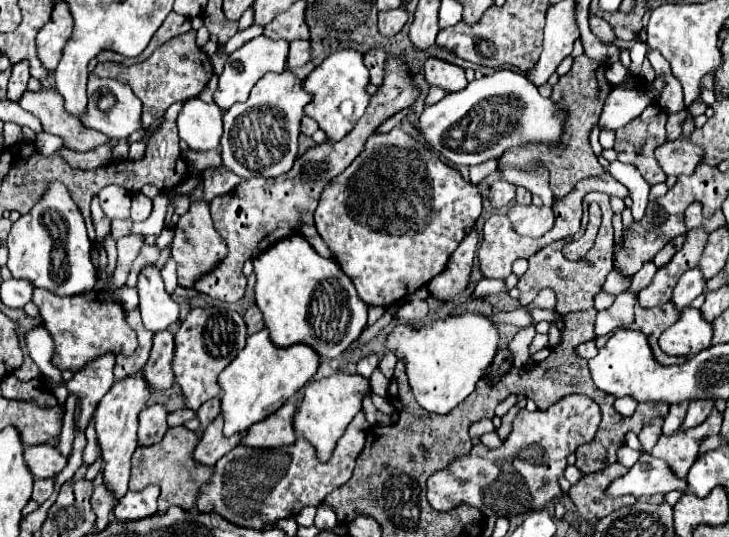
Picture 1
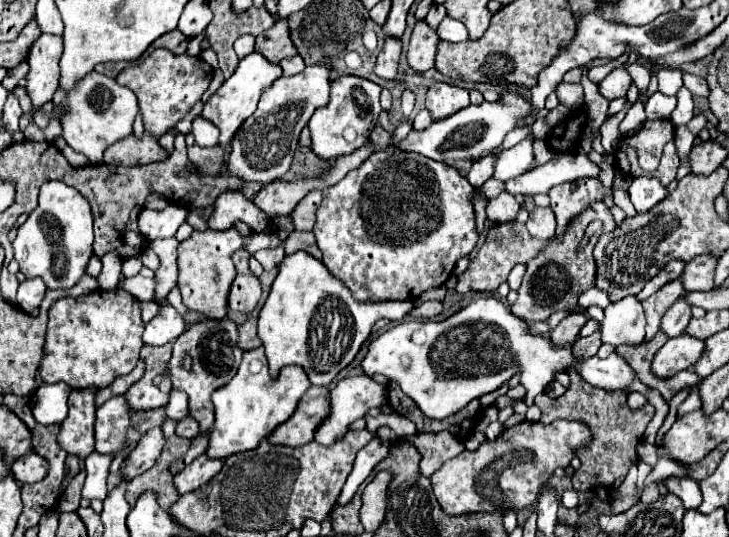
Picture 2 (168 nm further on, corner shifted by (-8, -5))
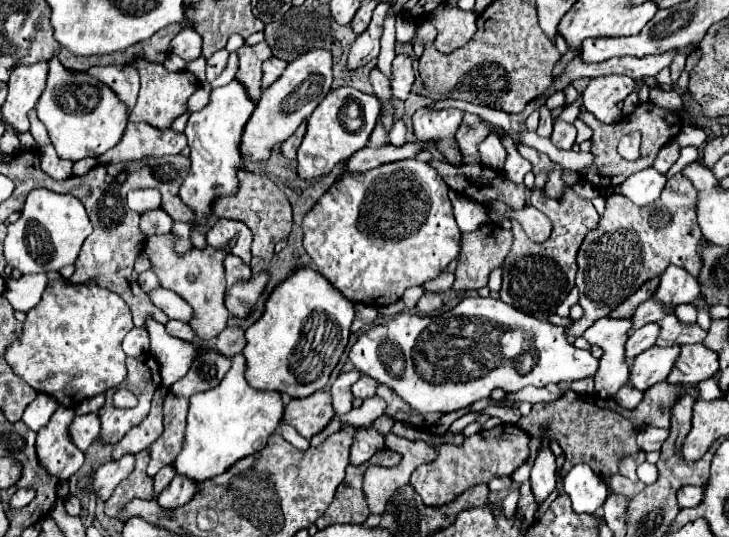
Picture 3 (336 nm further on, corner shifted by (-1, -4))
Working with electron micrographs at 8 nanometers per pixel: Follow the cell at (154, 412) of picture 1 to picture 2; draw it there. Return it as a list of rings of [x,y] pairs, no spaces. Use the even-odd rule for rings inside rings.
[[[159,427],[147,431],[147,433],[139,439],[137,447],[127,455],[125,465],[121,467],[121,477],[129,481],[129,479],[133,479],[135,475],[145,473],[145,471],[157,461],[159,453],[161,453],[161,449],[163,449],[163,443],[165,443],[165,437],[163,437],[163,433],[161,433]]]

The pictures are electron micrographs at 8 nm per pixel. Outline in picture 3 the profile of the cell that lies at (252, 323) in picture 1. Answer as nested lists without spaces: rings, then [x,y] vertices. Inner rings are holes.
[[[240,326],[224,328],[216,338],[216,350],[220,350],[230,358],[236,354],[242,354],[244,346],[246,346],[246,338],[244,338],[244,328]]]

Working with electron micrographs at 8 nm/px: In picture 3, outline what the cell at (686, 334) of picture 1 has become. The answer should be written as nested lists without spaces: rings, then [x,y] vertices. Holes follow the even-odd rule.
[[[652,346],[644,350],[644,354],[638,354],[632,360],[628,384],[644,392],[656,382],[666,380],[678,356],[680,356],[680,346],[670,346],[670,348]]]

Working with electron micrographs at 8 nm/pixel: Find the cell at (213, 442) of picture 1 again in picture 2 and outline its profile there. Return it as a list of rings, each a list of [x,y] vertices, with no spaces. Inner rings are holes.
[[[199,455],[195,463],[187,465],[179,475],[173,477],[177,493],[185,495],[203,487],[215,473],[221,471],[221,467],[223,467],[221,459],[209,459],[207,455]]]

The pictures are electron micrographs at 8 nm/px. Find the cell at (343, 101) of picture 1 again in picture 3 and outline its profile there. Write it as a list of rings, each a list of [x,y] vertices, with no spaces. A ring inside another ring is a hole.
[[[340,86],[330,90],[326,98],[316,106],[312,116],[306,122],[306,136],[298,148],[298,174],[300,178],[316,178],[332,172],[332,168],[348,160],[354,152],[362,150],[368,144],[368,138],[374,130],[374,124],[380,116],[380,102],[358,88]]]

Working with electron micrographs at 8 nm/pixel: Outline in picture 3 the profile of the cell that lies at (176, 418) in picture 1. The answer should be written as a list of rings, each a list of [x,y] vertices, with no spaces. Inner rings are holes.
[[[160,386],[160,388],[156,390],[156,398],[154,398],[154,402],[152,402],[152,410],[150,410],[148,418],[146,418],[140,426],[132,428],[132,430],[114,446],[112,458],[120,458],[124,452],[126,452],[126,454],[128,454],[128,452],[134,452],[134,454],[136,454],[136,452],[152,446],[152,444],[162,436],[162,432],[164,432],[164,418],[162,418],[162,396],[164,396],[164,392],[166,392],[164,386]]]

